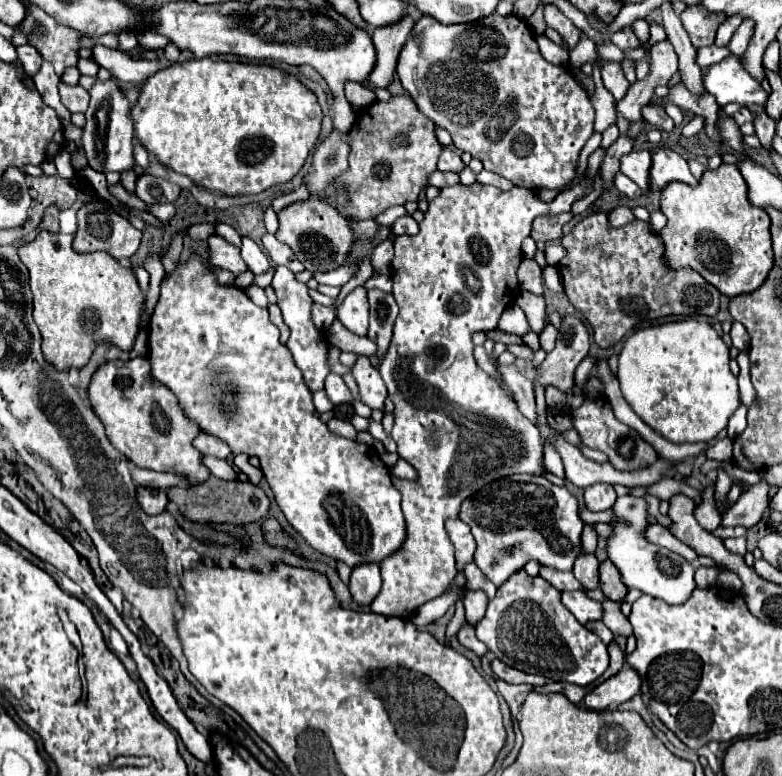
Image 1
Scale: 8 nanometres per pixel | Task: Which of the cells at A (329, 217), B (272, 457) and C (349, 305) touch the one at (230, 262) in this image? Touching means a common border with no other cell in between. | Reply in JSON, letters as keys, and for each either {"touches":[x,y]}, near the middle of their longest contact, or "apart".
{"A":"apart","B":{"touches":[209,264]},"C":"apart"}

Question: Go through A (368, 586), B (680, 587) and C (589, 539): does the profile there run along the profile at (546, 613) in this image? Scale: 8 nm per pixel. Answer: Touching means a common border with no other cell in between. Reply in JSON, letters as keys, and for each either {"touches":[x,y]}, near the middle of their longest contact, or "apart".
{"A":"apart","B":"apart","C":"apart"}

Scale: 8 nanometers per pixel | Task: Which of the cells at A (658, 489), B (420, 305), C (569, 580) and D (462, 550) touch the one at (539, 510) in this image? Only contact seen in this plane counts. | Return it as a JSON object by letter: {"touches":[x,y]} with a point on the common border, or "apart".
{"A":"apart","B":{"touches":[493,481]},"C":{"touches":[555,569]},"D":{"touches":[472,535]}}

